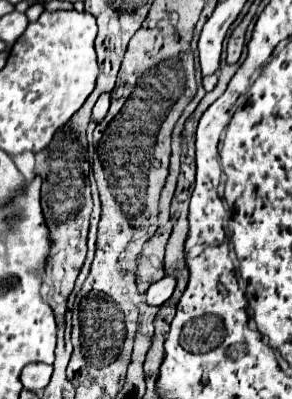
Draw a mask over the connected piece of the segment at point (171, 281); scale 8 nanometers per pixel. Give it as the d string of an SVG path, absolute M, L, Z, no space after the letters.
M166 275L164 279L152 283L146 293L148 305L162 305L174 293L174 287L176 287L176 277L172 275Z

